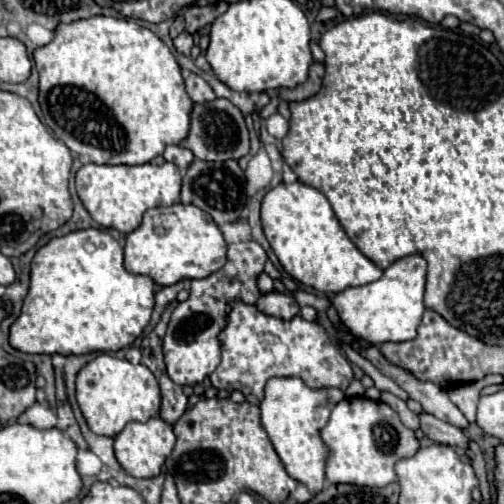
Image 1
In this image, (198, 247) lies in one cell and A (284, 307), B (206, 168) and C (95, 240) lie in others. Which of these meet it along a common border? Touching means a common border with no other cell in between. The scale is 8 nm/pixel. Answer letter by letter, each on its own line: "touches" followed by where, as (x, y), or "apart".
A: apart
B: touches (203, 211)
C: touches (133, 272)

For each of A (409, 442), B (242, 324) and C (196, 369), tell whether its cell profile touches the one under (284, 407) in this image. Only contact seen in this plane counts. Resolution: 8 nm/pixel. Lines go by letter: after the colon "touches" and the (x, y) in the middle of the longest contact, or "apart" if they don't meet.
A: touches (325, 442)
B: touches (301, 379)
C: apart

